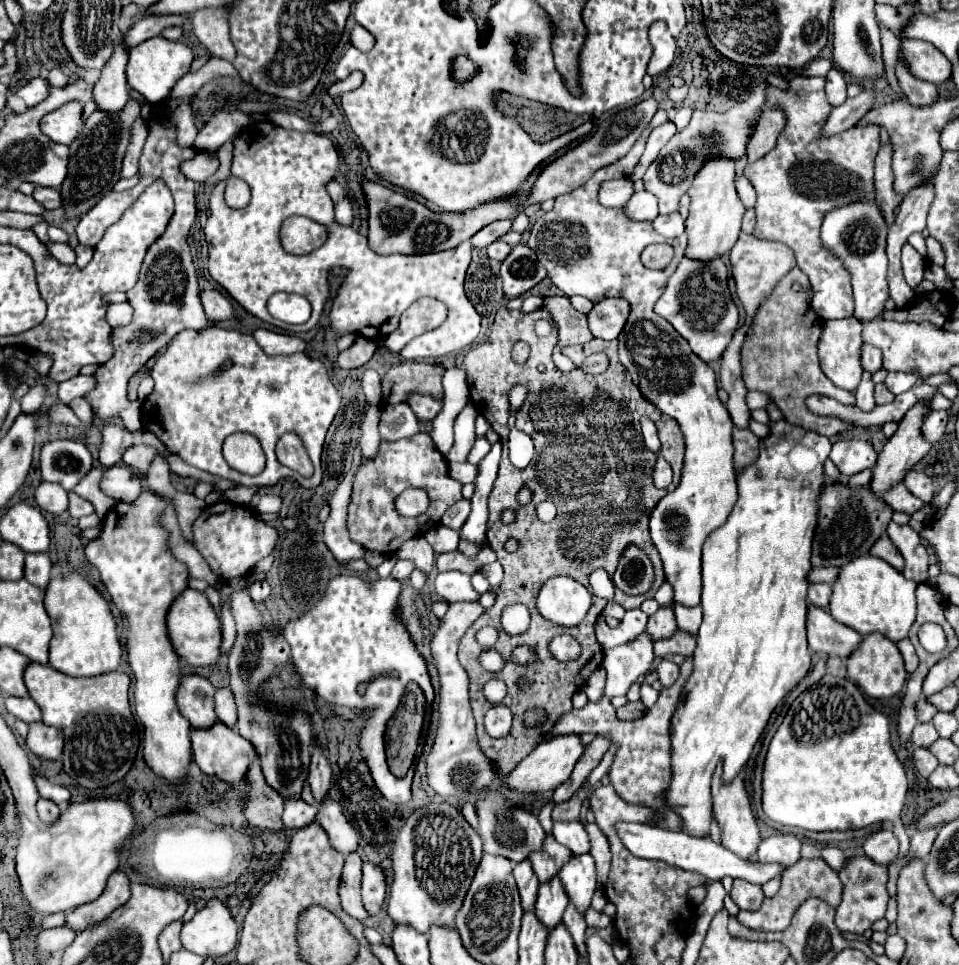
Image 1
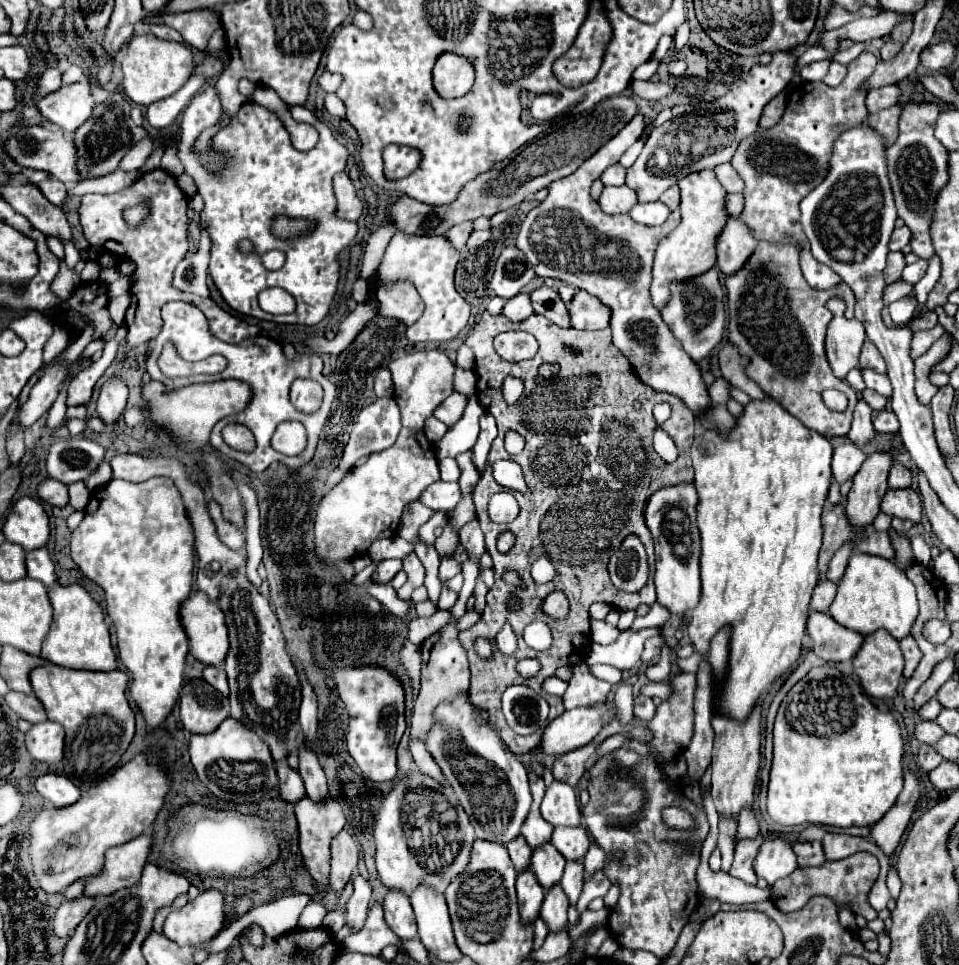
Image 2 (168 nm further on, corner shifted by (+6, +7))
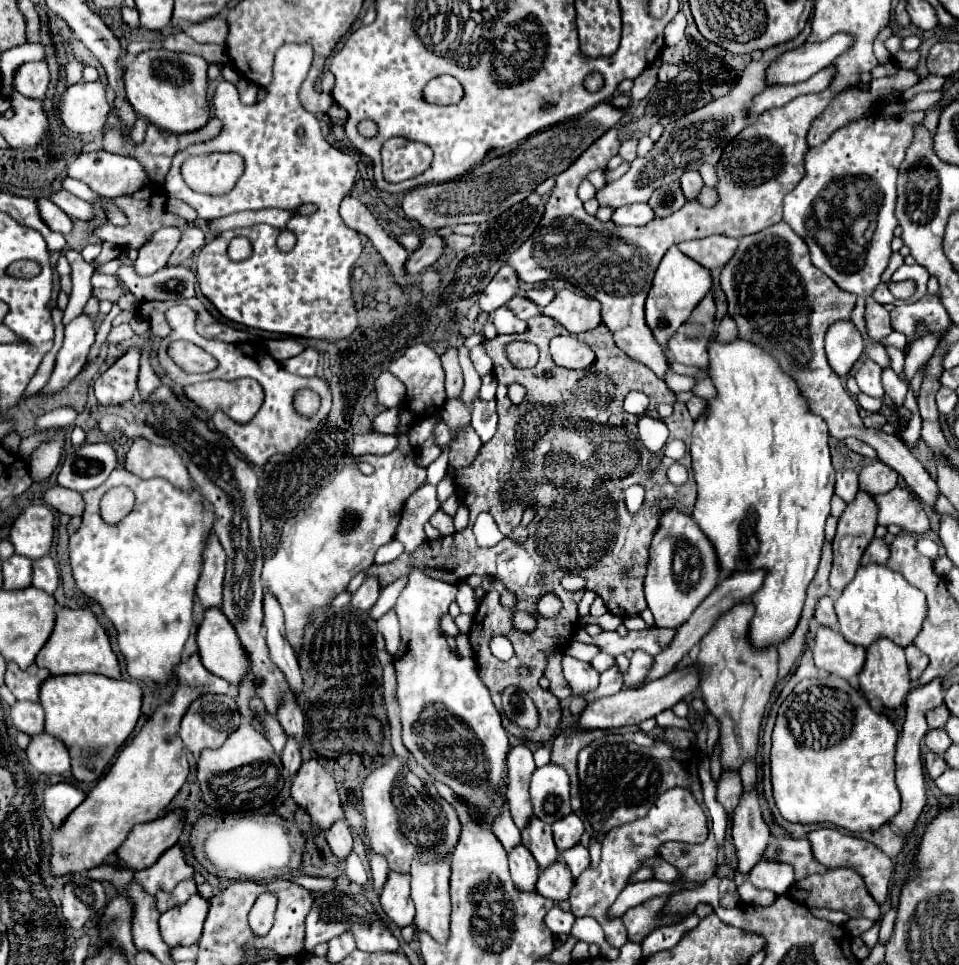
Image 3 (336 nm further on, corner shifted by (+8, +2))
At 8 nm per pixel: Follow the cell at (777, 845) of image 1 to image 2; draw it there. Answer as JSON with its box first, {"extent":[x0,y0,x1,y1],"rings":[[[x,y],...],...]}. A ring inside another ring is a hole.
{"extent":[754,840,796,886],"rings":[[[766,840],[754,860],[754,872],[758,878],[764,878],[770,886],[786,878],[796,868],[796,854],[790,850],[790,844],[784,840]]]}

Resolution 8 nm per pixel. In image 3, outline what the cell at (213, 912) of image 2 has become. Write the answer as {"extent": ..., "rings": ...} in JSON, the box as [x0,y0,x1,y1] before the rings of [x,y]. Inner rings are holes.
{"extent":[160,893,208,945],"rings":[[[198,893],[188,903],[168,909],[160,915],[160,933],[166,945],[196,945],[202,935],[202,925],[208,915],[208,901]]]}

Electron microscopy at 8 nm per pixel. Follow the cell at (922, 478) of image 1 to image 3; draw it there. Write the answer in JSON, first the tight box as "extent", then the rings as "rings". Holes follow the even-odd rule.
{"extent":[860,461,898,495],"rings":[[[880,461],[870,463],[860,471],[860,489],[868,491],[870,495],[888,493],[896,487],[896,483],[898,483],[896,471],[892,471],[890,467],[886,467]]]}

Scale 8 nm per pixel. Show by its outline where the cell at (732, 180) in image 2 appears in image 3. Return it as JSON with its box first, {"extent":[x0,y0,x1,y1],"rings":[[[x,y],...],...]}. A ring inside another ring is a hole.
{"extent":[698,165,718,189],"rings":[[[704,165],[704,167],[700,167],[698,171],[700,171],[700,175],[702,175],[706,187],[712,187],[712,189],[714,189],[714,187],[718,185],[718,183],[716,183],[716,181],[718,181],[718,177],[716,177],[716,169],[714,169],[712,165]]]}

